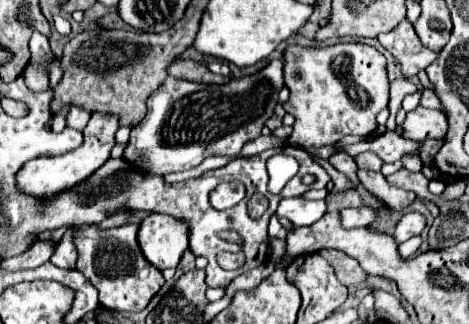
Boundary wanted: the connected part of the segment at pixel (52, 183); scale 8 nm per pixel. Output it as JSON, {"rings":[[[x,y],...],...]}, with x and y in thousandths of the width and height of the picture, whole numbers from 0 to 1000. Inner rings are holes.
{"rings":[[[196,349],[183,398],[179,398],[179,441],[171,454],[162,454],[158,466],[132,472],[132,478],[94,478],[94,485],[77,485],[68,497],[60,497],[43,534],[34,540],[38,559],[38,583],[51,583],[55,596],[81,602],[81,608],[107,608],[119,602],[136,583],[158,577],[162,565],[179,559],[179,546],[192,546],[213,509],[222,509],[235,485],[235,466],[247,441],[247,404],[256,392],[252,361],[230,355],[230,349]]]}

